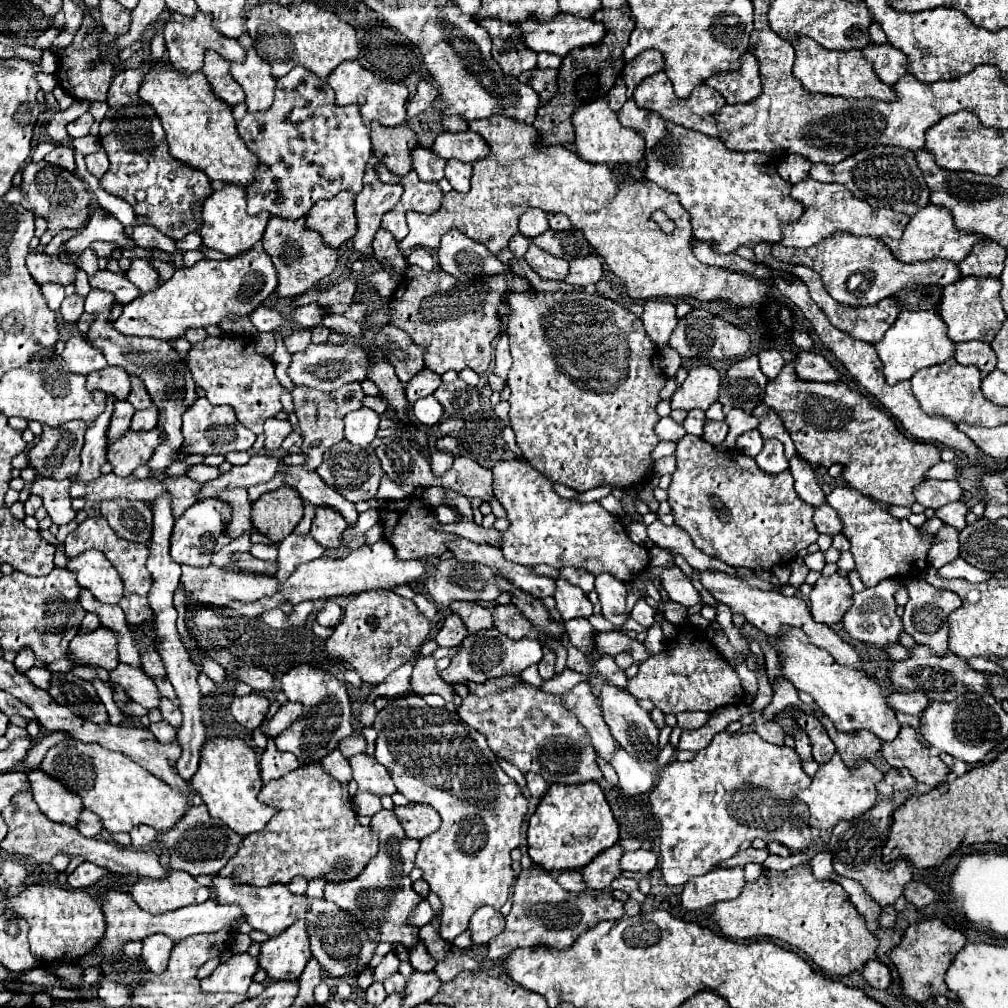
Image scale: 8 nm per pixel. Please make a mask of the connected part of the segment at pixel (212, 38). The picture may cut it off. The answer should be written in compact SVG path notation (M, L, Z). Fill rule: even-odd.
M197 11L193 17L171 13L169 21L163 27L163 37L165 37L165 47L167 47L169 61L177 69L183 69L187 73L193 73L193 71L201 69L205 49L217 51L227 61L243 61L243 57L245 57L245 51L241 49L241 45L237 43L237 39L231 39L231 37L225 37L225 35L217 33L215 25L213 25L211 13L203 13L203 11Z

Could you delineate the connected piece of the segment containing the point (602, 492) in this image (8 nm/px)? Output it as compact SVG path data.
M603 485L603 487L595 487L591 491L585 491L581 493L581 497L577 497L577 501L601 501L603 497L607 497L611 491L615 489L615 486Z

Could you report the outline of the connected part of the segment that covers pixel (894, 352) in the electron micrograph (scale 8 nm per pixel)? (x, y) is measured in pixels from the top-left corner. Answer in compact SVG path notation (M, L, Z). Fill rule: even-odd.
M903 311L889 327L885 337L873 345L879 359L883 361L885 379L891 385L911 379L923 367L939 365L953 357L953 341L947 337L947 325L935 311Z

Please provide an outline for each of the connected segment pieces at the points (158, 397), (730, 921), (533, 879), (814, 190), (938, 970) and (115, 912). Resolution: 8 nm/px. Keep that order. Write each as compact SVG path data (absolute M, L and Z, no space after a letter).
M119 333L119 341L113 341L113 345L93 345L93 347L105 355L107 365L119 365L127 373L139 375L141 381L145 383L153 403L159 407L159 425L157 427L165 435L165 441L155 449L151 461L163 459L163 461L167 461L167 467L169 467L173 461L177 461L175 453L179 451L179 447L183 443L181 415L197 399L195 383L191 381L191 373L187 373L187 367L183 365L179 353L167 341L159 341L159 339L151 339L151 337L133 337L133 335L123 335L123 333Z
M805 861L787 871L765 869L753 883L745 883L739 897L715 903L711 919L733 939L773 937L801 951L829 975L849 975L873 959L879 945L867 931L865 917L853 907L839 883L817 881Z
M519 845L523 871L515 883L513 891L513 909L505 917L505 929L489 941L489 957L503 961L517 947L535 947L549 945L557 949L567 949L579 937L579 933L587 931L587 927L603 921L603 919L619 919L623 917L623 903L613 899L611 893L587 895L587 893L571 893L565 891L551 873L547 871L529 871L533 861L527 855L527 845Z
M805 179L805 181L799 181L797 185L793 185L791 197L797 197L797 201L801 201L805 205L805 213L795 225L787 225L787 229L783 229L781 243L787 247L805 249L805 247L811 247L839 231L855 235L855 237L877 237L877 239L885 237L885 235L901 237L901 233L905 231L905 225L909 223L907 215L891 211L891 209L871 207L871 205L855 199L843 185L837 185L837 183L819 183L815 179Z
M925 919L921 923L907 927L907 931L901 937L901 943L887 953L899 971L905 997L919 1003L931 995L945 995L949 999L957 999L955 993L951 993L945 985L945 971L951 965L955 953L963 945L965 945L965 937L959 931L947 927L941 919Z
M105 885L105 887L99 889L99 901L101 901L101 909L103 909L103 915L105 915L105 923L107 923L105 935L99 943L101 953L93 953L82 957L79 963L76 963L82 968L111 963L117 957L121 957L121 951L123 951L127 941L141 941L141 939L145 939L147 935L153 935L153 933L165 933L173 941L181 941L181 939L197 935L197 933L215 933L221 927L237 923L237 921L243 919L243 911L237 905L219 905L213 899L207 899L205 903L199 903L199 905L187 905L183 909L167 911L167 913L147 913L147 911L139 909L139 905L135 905L135 901L127 893L119 891L113 885Z

